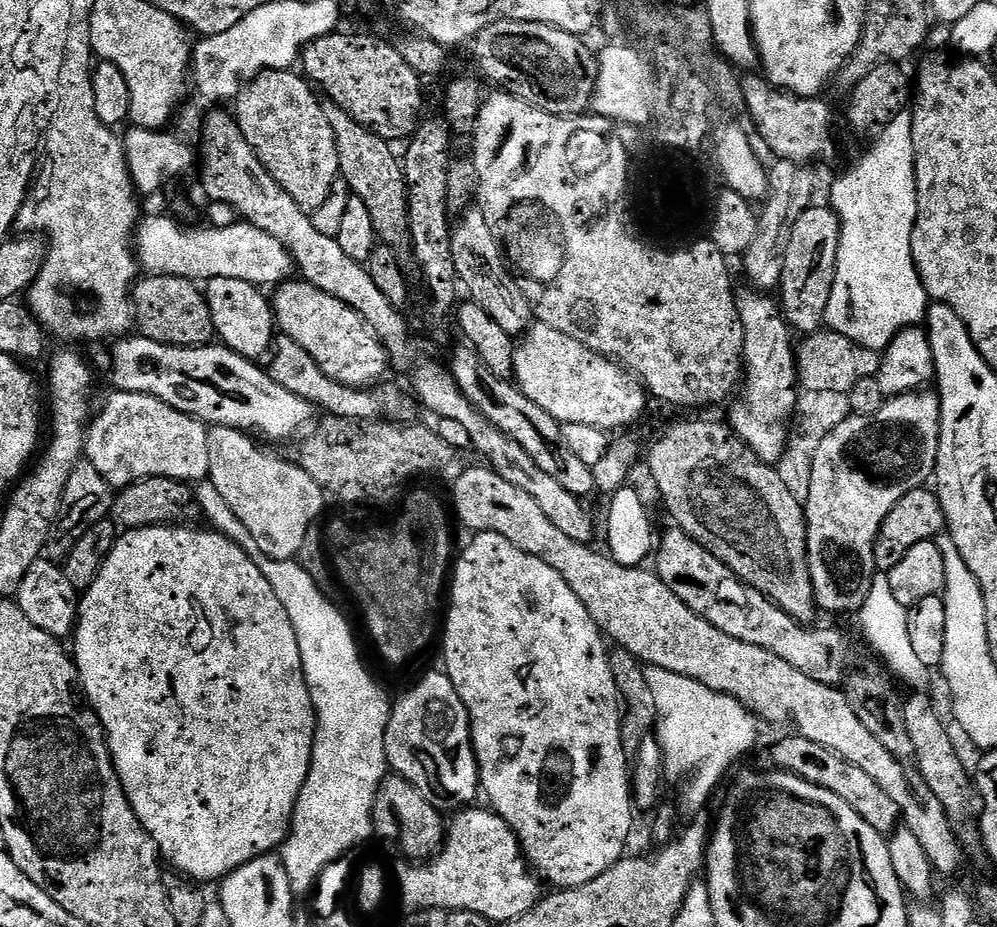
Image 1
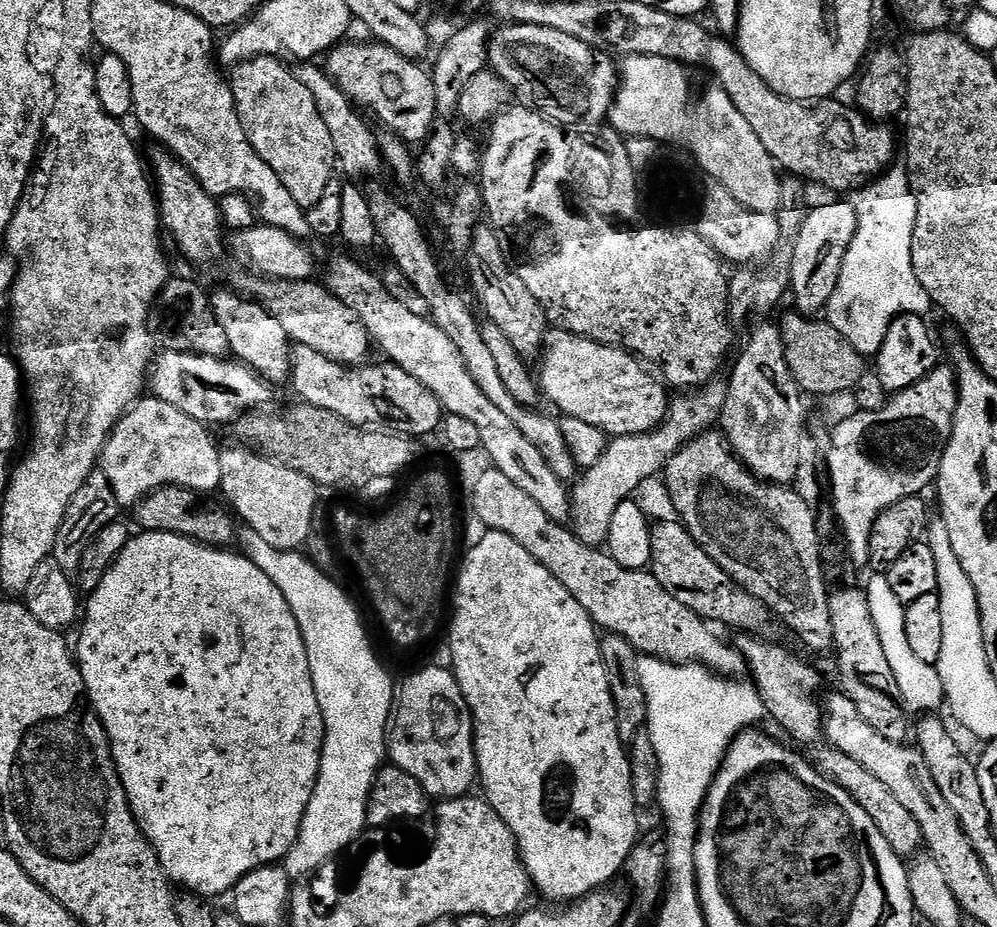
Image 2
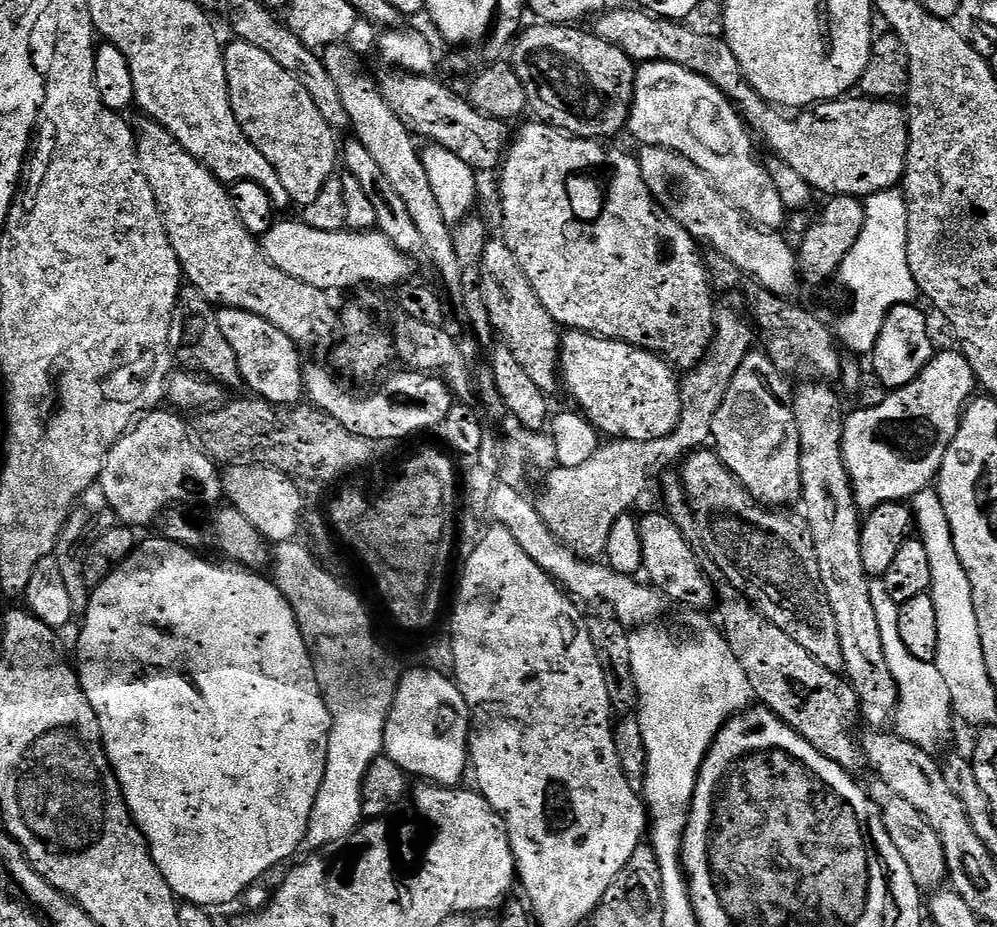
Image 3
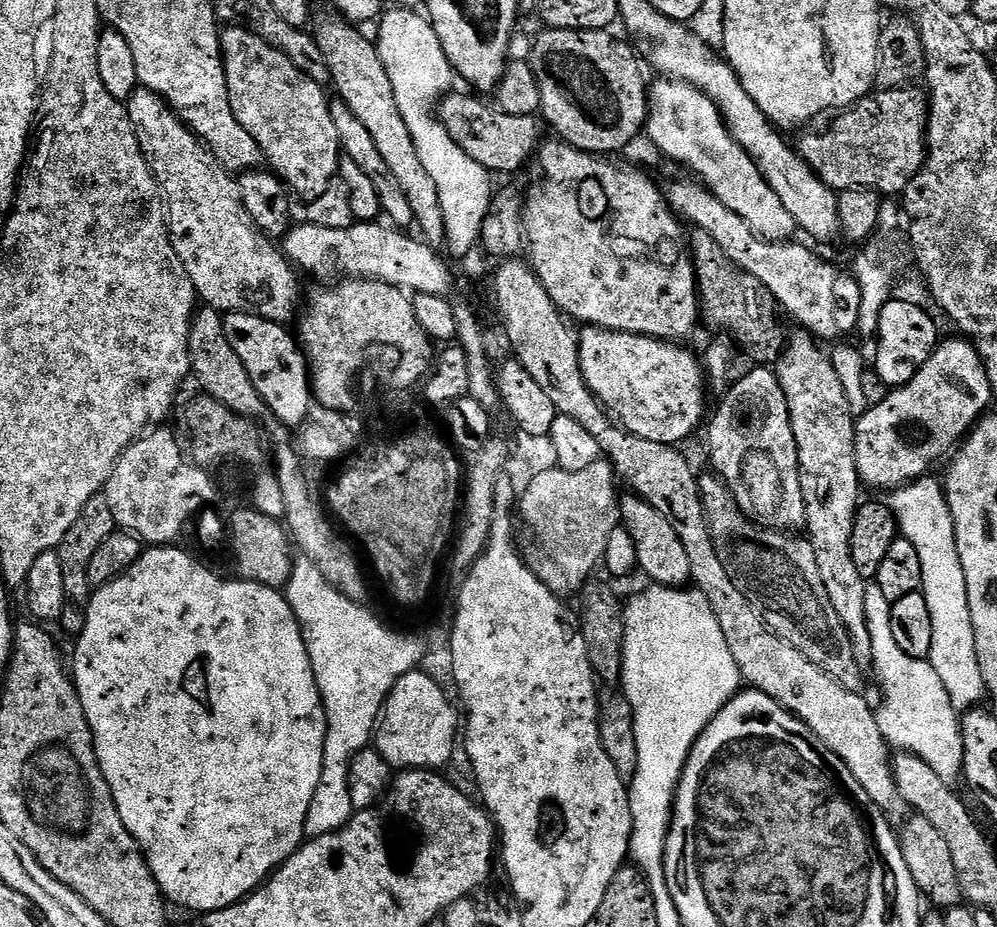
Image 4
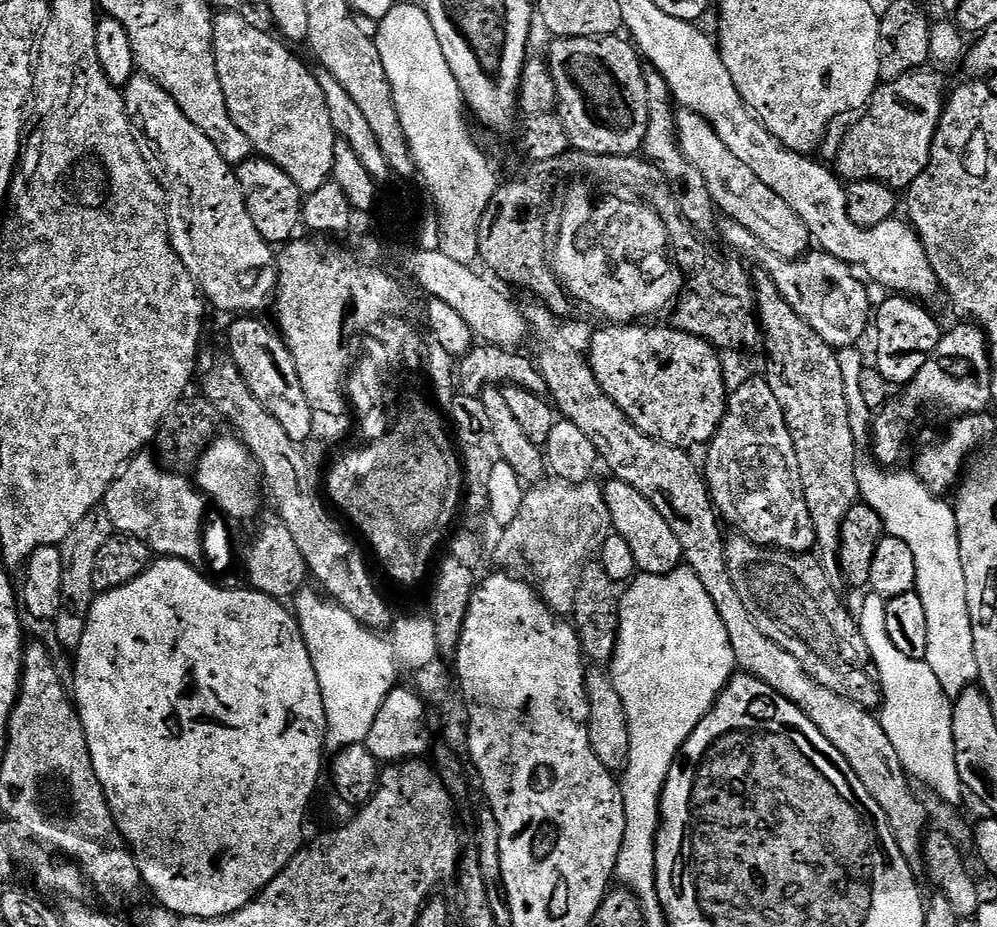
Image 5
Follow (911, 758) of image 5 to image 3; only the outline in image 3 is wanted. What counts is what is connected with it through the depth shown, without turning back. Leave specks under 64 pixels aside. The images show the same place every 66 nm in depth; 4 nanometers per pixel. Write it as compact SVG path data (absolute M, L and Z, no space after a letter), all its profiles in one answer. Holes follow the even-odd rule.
M876 578L870 582L870 600L874 607L874 614L877 615L886 664L899 690L894 717L895 735L900 736L904 741L912 742L924 751L937 751L936 748L947 740L952 720L954 721L950 690L947 689L942 672L938 670L936 664L921 662L906 650L902 638L899 637L900 607L890 598L883 579Z

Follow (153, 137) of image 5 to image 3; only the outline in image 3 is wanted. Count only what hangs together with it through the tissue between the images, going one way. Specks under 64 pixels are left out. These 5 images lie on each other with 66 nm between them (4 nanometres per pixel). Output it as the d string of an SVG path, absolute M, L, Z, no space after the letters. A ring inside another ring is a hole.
M144 118L136 132L136 149L142 162L142 170L150 182L168 231L170 242L174 246L174 254L178 254L180 265L184 271L184 279L193 288L220 308L237 308L250 310L250 314L258 314L258 318L266 318L286 338L290 338L297 346L304 344L324 344L327 340L335 341L342 328L342 320L338 308L331 304L329 293L318 290L314 286L306 286L306 282L298 282L298 278L290 278L290 274L282 274L278 266L274 266L264 257L261 241L242 226L242 218L238 218L238 210L234 210L232 193L205 164L182 147L166 130L155 121Z

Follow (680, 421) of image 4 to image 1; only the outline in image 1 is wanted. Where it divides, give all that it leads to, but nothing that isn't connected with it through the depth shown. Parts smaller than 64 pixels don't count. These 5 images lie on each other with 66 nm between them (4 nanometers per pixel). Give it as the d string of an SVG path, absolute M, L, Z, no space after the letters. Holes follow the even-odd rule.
M539 322L533 323L516 344L512 374L514 383L520 392L526 394L526 398L530 398L534 406L546 410L546 414L550 414L550 418L557 420L560 425L578 422L585 426L598 426L605 430L628 428L631 424L639 422L644 407L650 403L650 397L644 385L627 368L582 346L582 342L570 338L570 334L562 334L562 330L554 330Z

